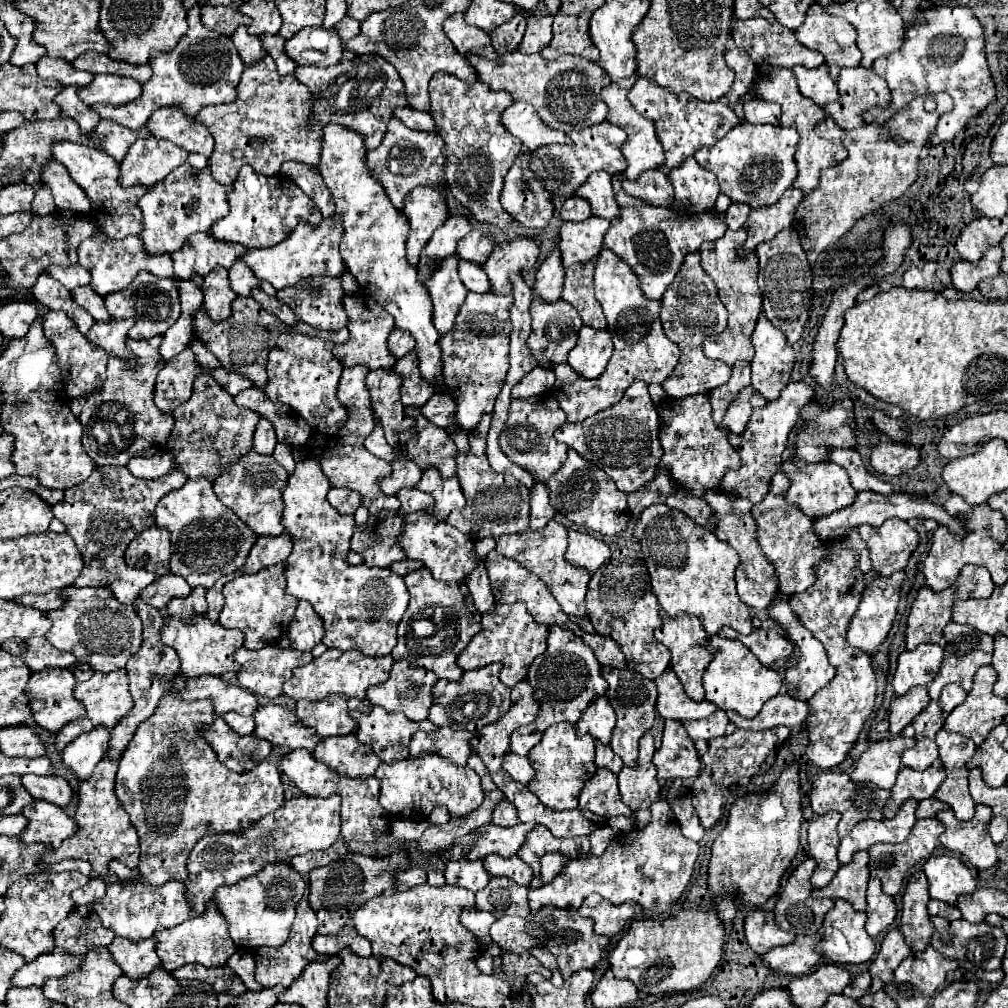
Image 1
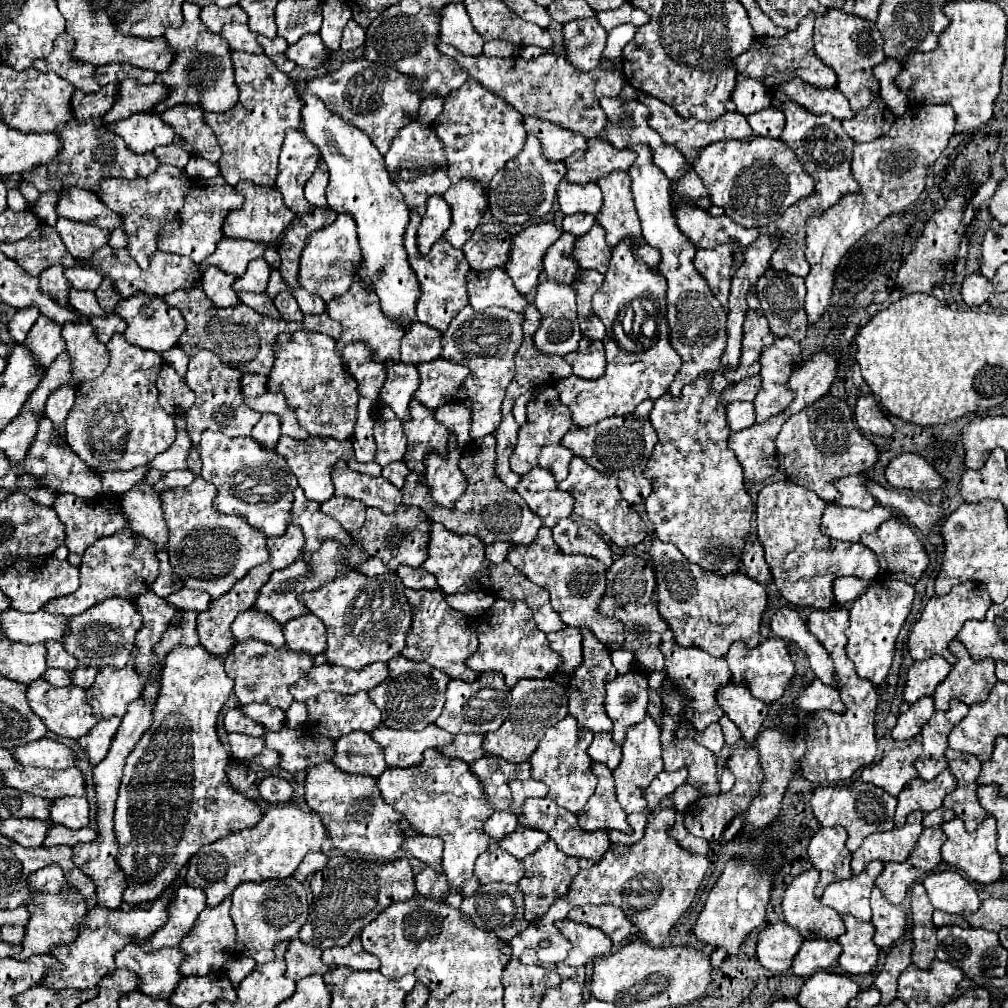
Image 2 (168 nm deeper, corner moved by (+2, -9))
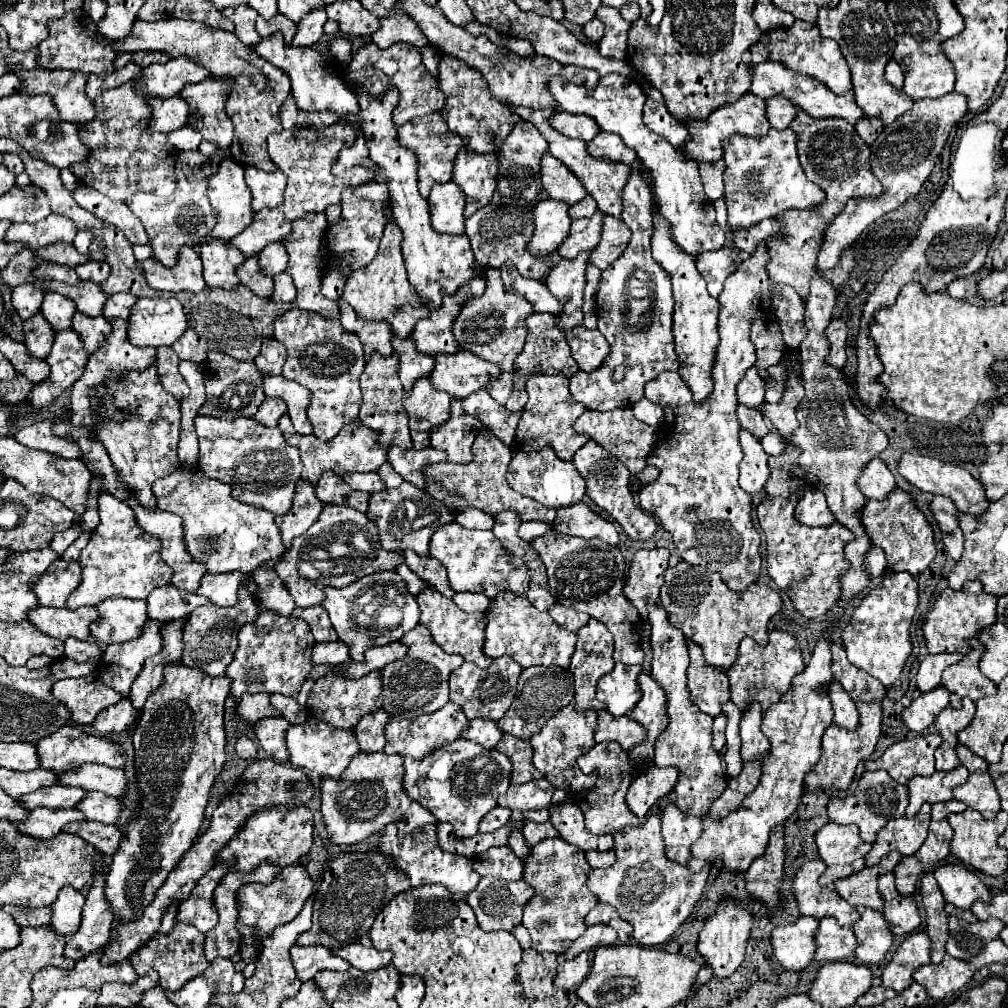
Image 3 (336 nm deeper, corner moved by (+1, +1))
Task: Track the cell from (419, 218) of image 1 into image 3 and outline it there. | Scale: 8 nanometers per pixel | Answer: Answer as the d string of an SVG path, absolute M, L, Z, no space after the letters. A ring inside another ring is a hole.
M443 183L435 185L429 195L429 213L431 213L431 225L439 233L463 233L465 231L465 219L463 219L463 207L465 197L457 185Z

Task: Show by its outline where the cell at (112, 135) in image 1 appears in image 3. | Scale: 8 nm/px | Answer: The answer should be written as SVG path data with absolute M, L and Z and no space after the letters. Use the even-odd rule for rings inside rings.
M179 95L169 99L149 97L147 105L151 107L151 119L147 127L149 133L169 133L181 129L187 123L189 107Z

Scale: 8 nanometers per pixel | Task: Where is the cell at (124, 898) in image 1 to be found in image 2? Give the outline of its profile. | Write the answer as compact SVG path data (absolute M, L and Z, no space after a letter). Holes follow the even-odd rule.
M180 885L176 897L168 907L170 913L168 923L162 929L158 929L148 941L142 941L144 951L158 951L160 947L180 947L182 939L190 935L204 907L206 907L204 891L188 885Z

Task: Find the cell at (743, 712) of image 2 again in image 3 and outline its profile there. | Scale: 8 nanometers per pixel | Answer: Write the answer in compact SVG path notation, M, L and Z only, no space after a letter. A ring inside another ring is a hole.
M757 701L749 703L749 709L741 717L741 743L743 743L741 757L743 761L761 759L769 749L769 741L759 729L761 717L763 717L763 711L761 711L761 705L757 705Z

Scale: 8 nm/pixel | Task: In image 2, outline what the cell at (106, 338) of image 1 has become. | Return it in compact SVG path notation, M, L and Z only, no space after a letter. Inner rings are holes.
M104 315L104 319L90 319L90 323L94 325L100 341L110 341L114 333L126 331L126 323L118 315Z

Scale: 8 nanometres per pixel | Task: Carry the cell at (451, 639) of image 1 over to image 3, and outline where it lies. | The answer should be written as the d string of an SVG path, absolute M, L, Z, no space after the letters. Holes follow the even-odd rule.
M433 587L421 589L417 595L417 603L421 609L421 623L431 631L433 641L447 653L457 653L465 661L475 663L481 669L487 669L491 665L491 659L487 659L481 649L483 649L483 639L485 639L485 627L487 627L487 617L485 613L465 613L461 611L453 599L443 597L439 591Z

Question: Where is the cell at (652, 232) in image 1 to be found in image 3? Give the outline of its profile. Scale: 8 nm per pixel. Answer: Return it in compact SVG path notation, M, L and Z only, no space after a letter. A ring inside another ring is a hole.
M513 107L513 111L519 113L519 117L529 119L539 131L541 135L549 141L549 153L557 159L561 159L585 185L587 193L597 201L597 207L605 213L605 215L613 215L615 219L621 219L621 209L623 209L623 187L629 181L631 175L631 165L625 163L617 163L617 161L609 161L605 157L591 157L585 149L583 141L577 139L569 139L569 137L561 137L561 133L557 133L551 125L549 125L549 115L553 115L553 111L549 109L531 109L531 107Z

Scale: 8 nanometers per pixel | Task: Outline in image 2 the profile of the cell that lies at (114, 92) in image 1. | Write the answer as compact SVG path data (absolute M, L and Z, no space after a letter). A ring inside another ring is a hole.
M124 79L118 101L102 121L114 123L116 119L128 119L128 115L140 111L152 111L152 107L156 107L156 103L164 103L164 99L168 99L168 87L164 87L164 83L144 85L136 79Z

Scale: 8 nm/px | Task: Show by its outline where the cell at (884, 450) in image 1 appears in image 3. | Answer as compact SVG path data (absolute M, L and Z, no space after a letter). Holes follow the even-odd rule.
M905 453L899 463L897 463L897 471L909 481L913 483L917 489L931 493L931 495L947 495L955 501L957 509L961 513L971 513L971 515L981 515L987 509L987 497L985 497L985 489L981 487L979 481L975 481L965 469L933 459L933 457L925 457L925 455L915 455L915 453Z

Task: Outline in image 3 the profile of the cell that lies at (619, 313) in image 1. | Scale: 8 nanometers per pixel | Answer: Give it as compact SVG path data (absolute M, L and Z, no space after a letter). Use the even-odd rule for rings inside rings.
M637 165L623 193L621 219L631 229L631 239L623 255L613 261L601 275L597 293L597 329L609 341L609 355L599 369L585 373L577 371L571 383L571 395L587 409L611 411L617 407L633 407L643 399L645 383L657 379L663 371L677 371L679 359L673 341L673 307L671 279L665 269L651 257L651 189L641 181Z

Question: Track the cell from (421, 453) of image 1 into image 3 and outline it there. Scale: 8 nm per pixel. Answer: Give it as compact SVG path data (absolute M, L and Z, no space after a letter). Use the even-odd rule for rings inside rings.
M419 379L411 393L403 395L403 407L409 413L409 427L411 427L411 439L413 439L413 447L415 449L425 449L429 447L429 431L437 425L443 425L449 419L449 405L451 405L451 397L447 393L437 393L431 385L429 379Z

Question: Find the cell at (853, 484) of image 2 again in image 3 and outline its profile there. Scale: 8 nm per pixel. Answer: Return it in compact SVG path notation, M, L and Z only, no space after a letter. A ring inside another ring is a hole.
M875 457L863 467L861 477L857 479L857 487L861 489L861 493L865 493L865 499L881 501L893 491L895 477L885 467L885 463L879 457Z

